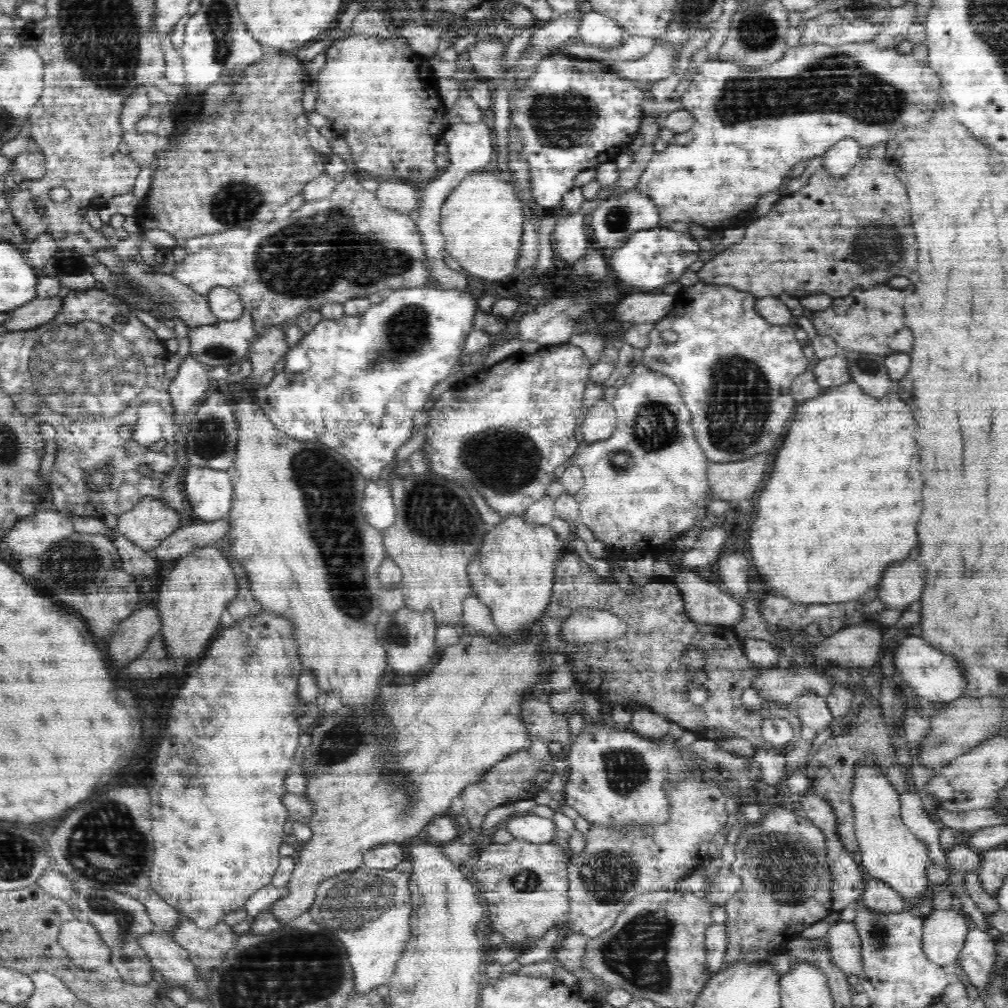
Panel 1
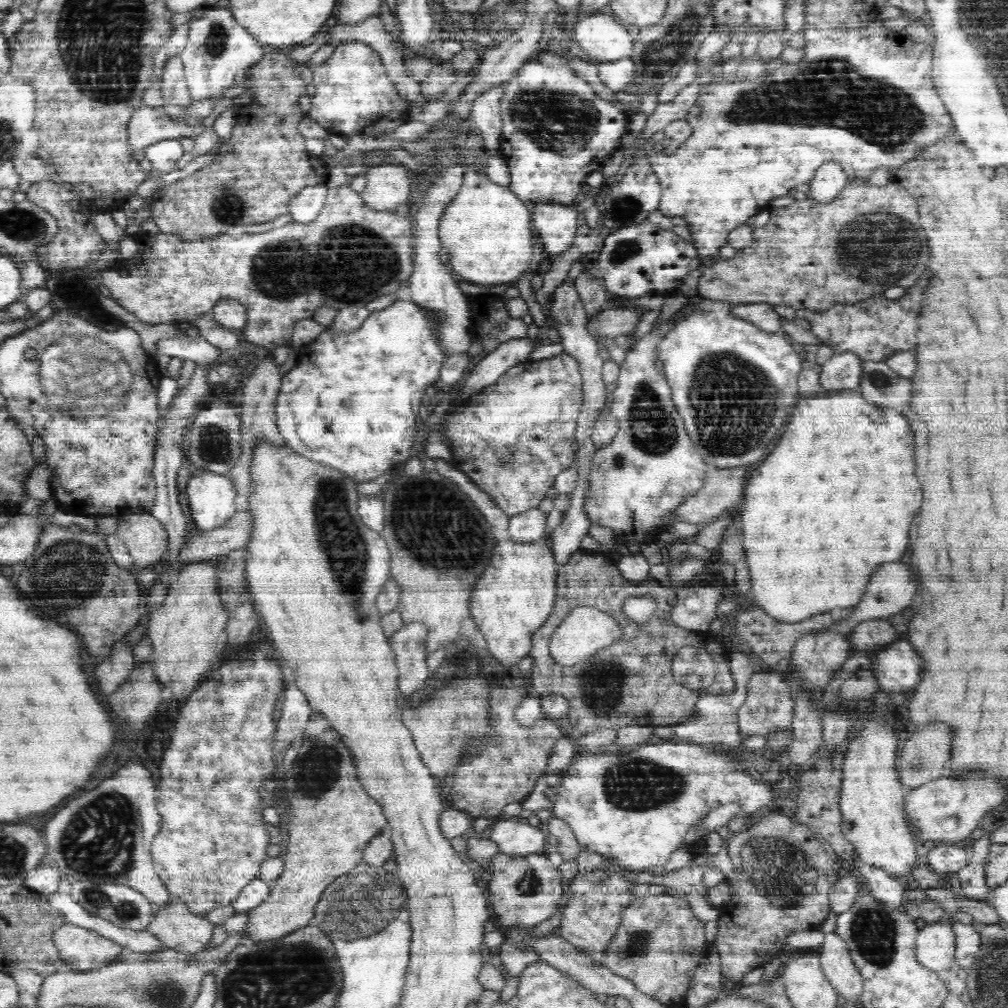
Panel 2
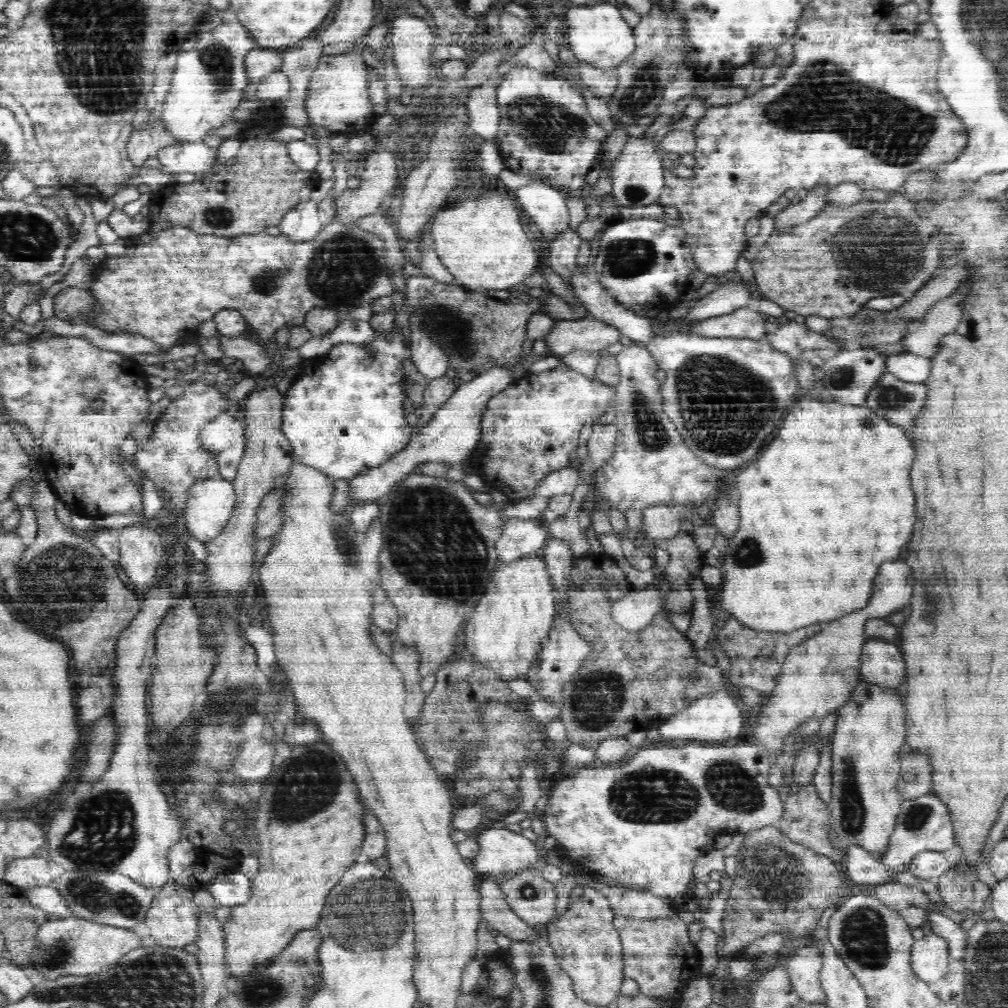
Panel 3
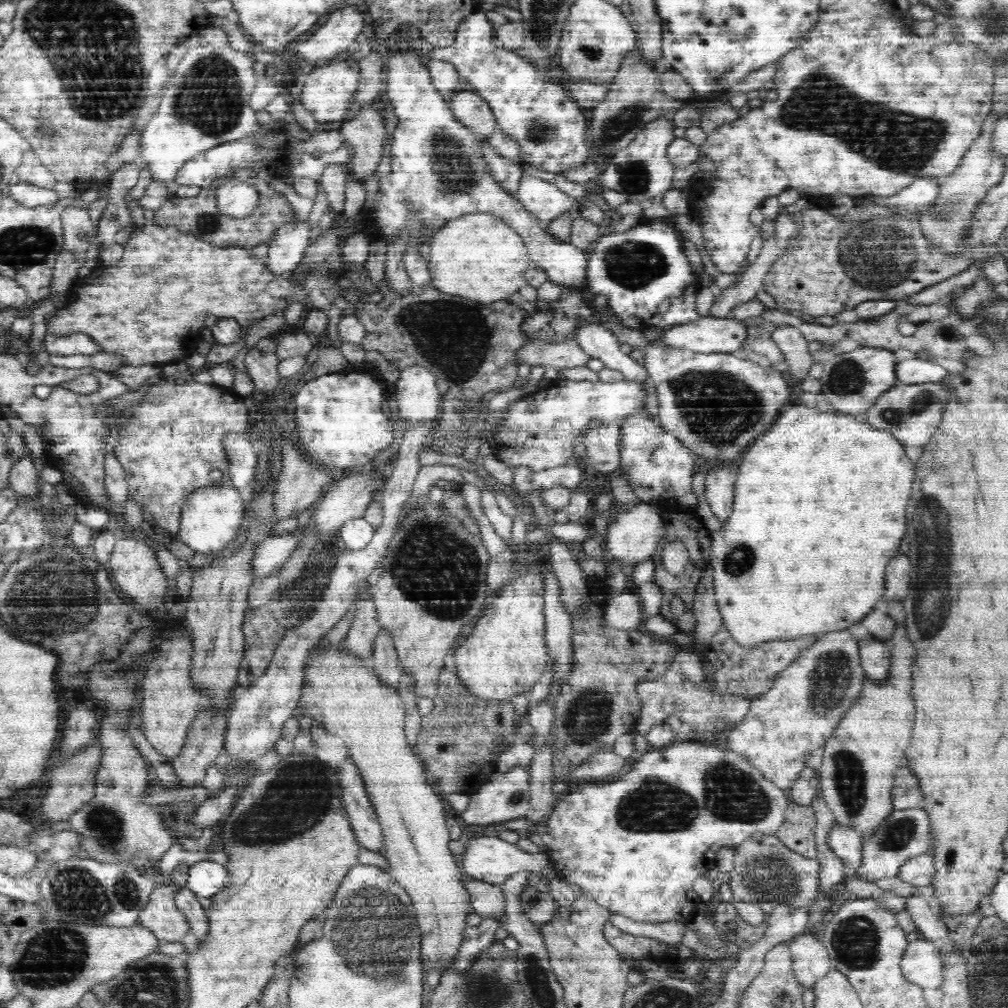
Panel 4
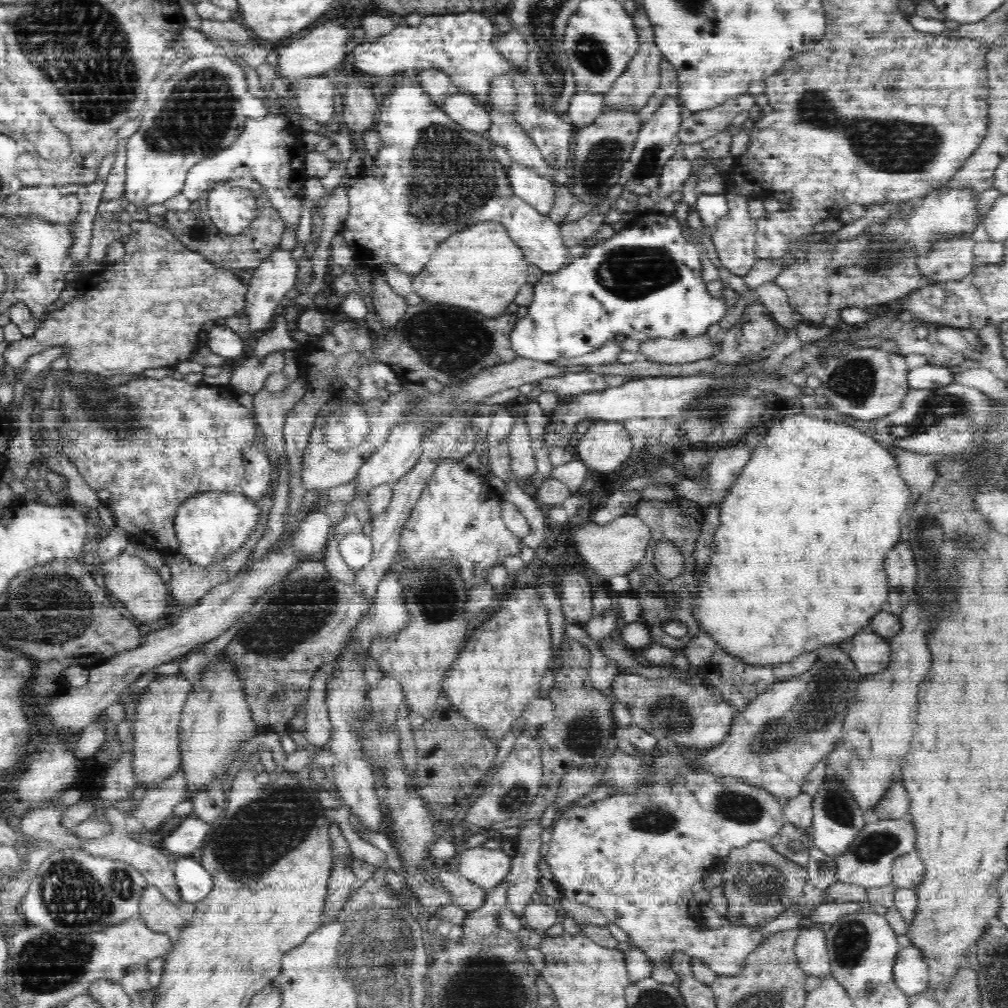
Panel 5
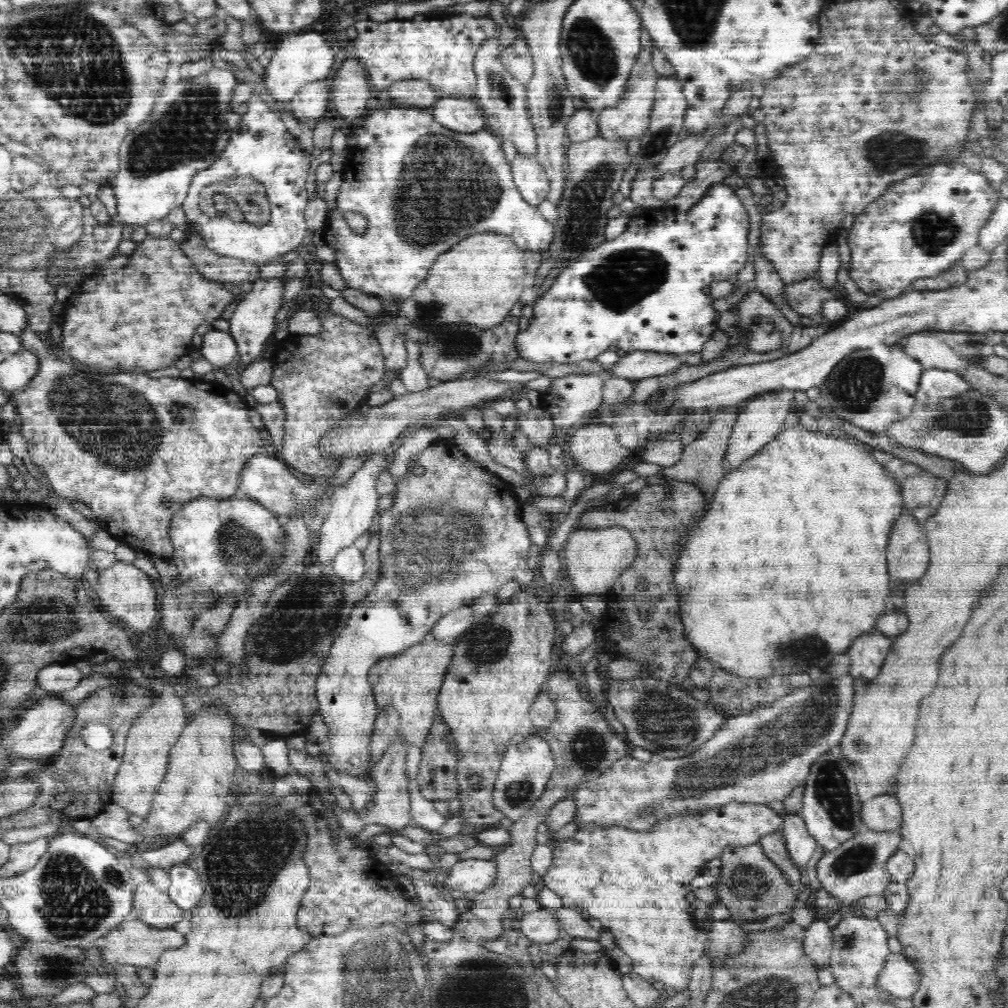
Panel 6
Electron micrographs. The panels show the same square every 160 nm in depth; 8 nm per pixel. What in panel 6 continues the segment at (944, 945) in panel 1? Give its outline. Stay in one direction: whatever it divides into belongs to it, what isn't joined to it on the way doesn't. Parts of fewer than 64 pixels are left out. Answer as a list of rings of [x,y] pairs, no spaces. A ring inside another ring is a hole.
[[[890,953],[877,978],[877,987],[894,998],[910,998],[920,984],[918,970],[902,954]]]

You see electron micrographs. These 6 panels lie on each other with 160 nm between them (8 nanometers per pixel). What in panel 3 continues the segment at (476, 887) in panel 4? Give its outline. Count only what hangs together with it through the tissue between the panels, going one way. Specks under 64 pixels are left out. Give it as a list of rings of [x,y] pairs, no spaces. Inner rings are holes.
[[[489,877],[481,879],[478,887],[478,892],[482,895],[480,903],[482,909],[483,921],[491,928],[499,930],[499,934],[508,936],[512,942],[514,941],[533,941],[538,936],[538,931],[534,929],[534,925],[524,922],[507,904],[503,896],[502,889],[498,886],[497,880]]]

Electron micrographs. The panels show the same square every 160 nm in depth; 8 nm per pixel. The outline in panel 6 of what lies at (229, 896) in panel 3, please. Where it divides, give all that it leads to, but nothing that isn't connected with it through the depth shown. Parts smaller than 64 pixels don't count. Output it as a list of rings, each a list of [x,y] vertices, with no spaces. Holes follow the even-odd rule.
[[[189,861],[174,864],[168,869],[170,885],[169,897],[185,911],[189,912],[202,898],[204,889],[198,873],[189,865]]]

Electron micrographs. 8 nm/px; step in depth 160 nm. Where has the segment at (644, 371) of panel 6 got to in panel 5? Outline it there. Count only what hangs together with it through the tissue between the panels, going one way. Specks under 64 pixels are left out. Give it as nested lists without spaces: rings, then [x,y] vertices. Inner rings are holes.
[[[707,334],[697,338],[668,339],[658,338],[640,343],[637,354],[639,359],[658,362],[658,364],[686,364],[709,358],[717,353],[721,342],[712,341]]]

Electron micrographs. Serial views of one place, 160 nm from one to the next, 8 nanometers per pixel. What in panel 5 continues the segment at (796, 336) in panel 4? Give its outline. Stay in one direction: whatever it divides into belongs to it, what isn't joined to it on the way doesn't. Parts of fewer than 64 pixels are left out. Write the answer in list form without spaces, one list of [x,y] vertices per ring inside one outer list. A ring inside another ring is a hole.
[[[766,281],[756,288],[759,294],[758,302],[762,303],[769,314],[788,333],[796,329],[796,312],[789,305],[787,294],[773,281]]]

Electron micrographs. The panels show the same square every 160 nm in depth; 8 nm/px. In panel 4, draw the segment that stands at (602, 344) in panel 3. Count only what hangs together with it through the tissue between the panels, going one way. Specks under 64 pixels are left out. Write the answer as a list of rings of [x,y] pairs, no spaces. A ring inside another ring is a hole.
[[[575,339],[556,343],[546,343],[546,341],[526,343],[517,350],[517,364],[543,366],[545,369],[552,367],[559,371],[562,368],[586,365],[590,358],[577,342]]]

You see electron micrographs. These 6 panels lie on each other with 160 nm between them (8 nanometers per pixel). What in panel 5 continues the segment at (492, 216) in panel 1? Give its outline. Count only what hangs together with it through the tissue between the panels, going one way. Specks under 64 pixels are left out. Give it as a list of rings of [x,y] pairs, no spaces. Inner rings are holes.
[[[486,220],[480,224],[474,224],[466,228],[464,232],[458,232],[450,236],[444,244],[438,246],[430,260],[424,266],[422,272],[418,272],[412,281],[413,293],[419,296],[423,302],[436,302],[469,308],[474,312],[486,315],[488,318],[502,316],[514,298],[518,296],[520,288],[530,282],[532,267],[524,256],[520,246],[514,244],[514,239],[508,236],[509,231],[503,224]]]

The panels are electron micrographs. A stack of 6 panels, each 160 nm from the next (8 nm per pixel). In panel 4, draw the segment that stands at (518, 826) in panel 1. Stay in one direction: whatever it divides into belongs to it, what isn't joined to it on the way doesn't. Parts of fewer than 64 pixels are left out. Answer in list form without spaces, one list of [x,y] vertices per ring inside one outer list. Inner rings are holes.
[[[481,835],[480,837],[469,840],[465,851],[460,856],[462,857],[463,874],[466,874],[468,879],[472,878],[494,885],[501,885],[514,873],[528,871],[536,875],[542,869],[551,867],[549,857],[546,853],[542,853],[541,851],[536,854],[528,853],[517,847],[516,844],[508,843],[499,836],[486,837],[486,835]]]

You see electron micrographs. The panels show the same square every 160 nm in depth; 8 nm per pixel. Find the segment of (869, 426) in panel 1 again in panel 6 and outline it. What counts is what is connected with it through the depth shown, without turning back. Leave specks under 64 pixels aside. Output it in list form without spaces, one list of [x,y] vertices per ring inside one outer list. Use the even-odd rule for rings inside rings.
[[[800,423],[786,426],[756,456],[744,461],[737,469],[730,469],[719,482],[711,501],[706,504],[706,512],[690,530],[689,536],[685,537],[686,546],[682,546],[674,572],[683,630],[699,655],[714,662],[719,669],[742,678],[770,679],[808,673],[812,666],[825,670],[836,654],[847,653],[854,639],[869,633],[876,626],[878,618],[890,609],[893,581],[887,568],[886,544],[890,538],[888,534],[893,532],[894,521],[904,510],[900,489],[900,485],[896,486],[896,480],[888,476],[885,467],[872,460],[866,450],[856,448],[850,440],[836,440],[836,436],[822,434],[821,431],[820,434],[808,432]]]

